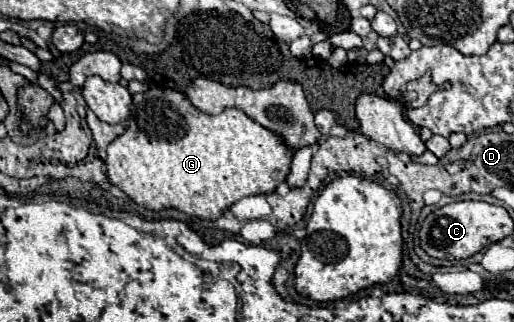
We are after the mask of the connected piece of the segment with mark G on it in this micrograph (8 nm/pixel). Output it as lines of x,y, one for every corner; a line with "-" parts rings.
151,88
133,96
127,128
107,146
105,164
111,184
119,186
137,204
151,210
177,208
185,214
215,220
243,196
273,192
277,184
287,178
293,154
293,146
289,146
279,134
257,124
237,106
211,116
195,108
183,92
171,88

